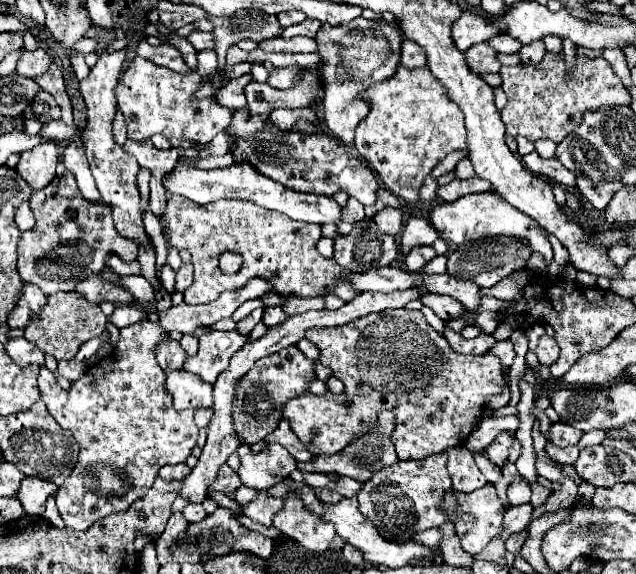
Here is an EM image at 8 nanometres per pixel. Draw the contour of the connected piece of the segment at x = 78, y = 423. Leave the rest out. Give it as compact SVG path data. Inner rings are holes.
M138 321L134 325L120 329L118 347L108 357L104 357L106 361L102 359L90 365L84 377L72 383L70 391L64 391L44 365L40 367L38 389L44 405L48 407L48 413L56 419L56 423L62 429L70 429L80 445L80 457L70 475L76 477L76 483L66 483L64 487L60 487L60 493L56 493L58 511L66 527L70 529L86 531L98 519L118 511L126 511L136 499L146 495L146 491L158 477L160 467L184 463L190 457L192 447L196 445L198 427L194 423L194 409L176 411L172 407L170 397L164 391L164 371L154 355L154 347L162 339L166 339L166 333L150 321ZM104 467L110 467L118 477L104 477ZM90 485L114 485L114 491L118 491L118 495L104 495L100 491L94 491Z

